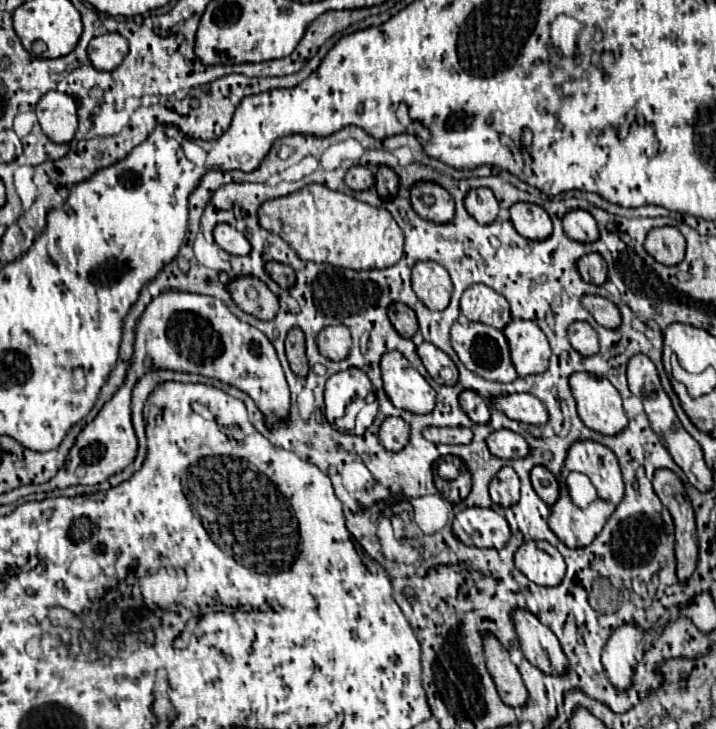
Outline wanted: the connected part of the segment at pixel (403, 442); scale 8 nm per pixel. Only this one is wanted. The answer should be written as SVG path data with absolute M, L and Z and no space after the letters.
M388 417L380 425L380 443L388 451L400 451L408 445L410 427L402 417Z

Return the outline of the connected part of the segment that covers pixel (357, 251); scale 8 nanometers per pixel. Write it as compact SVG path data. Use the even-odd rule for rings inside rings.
M306 185L286 197L266 201L260 211L260 225L280 235L302 261L330 263L348 269L384 269L400 261L404 235L384 207L372 207L324 185ZM348 205L348 215L346 215Z

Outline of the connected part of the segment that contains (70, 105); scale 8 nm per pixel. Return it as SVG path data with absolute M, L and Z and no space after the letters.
M48 91L36 105L38 123L44 135L54 143L70 143L74 139L78 117L76 101L60 91Z

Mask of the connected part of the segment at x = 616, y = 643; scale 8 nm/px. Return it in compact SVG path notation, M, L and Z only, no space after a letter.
M622 625L612 633L602 651L602 665L610 683L618 691L632 687L634 669L646 647L646 633L642 629L636 629L636 625Z

